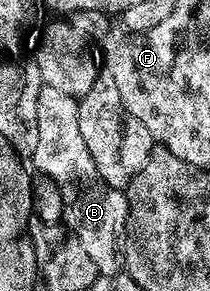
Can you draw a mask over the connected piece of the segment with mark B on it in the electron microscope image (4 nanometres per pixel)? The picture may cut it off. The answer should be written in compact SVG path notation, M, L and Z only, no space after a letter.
M41 84L38 91L38 147L30 155L30 161L36 164L37 174L49 177L60 188L64 208L63 224L76 234L78 243L82 243L86 255L90 255L94 262L97 274L111 275L122 269L122 242L128 218L128 199L125 190L105 185L102 175L98 175L98 167L94 167L94 158L90 156L90 151L82 140L82 130L78 128L79 106L77 98L65 95L55 87Z

